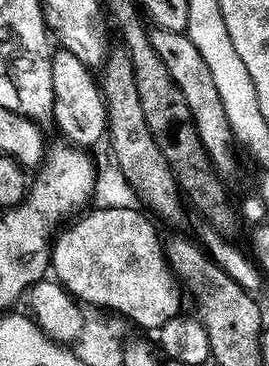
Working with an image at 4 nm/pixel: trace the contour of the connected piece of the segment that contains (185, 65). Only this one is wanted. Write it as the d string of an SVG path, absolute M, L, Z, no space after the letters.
M160 28L151 30L154 51L162 55L162 63L166 63L166 71L170 71L170 76L174 83L182 91L186 103L190 107L190 115L194 115L194 127L198 127L198 139L202 139L202 147L210 155L212 165L221 177L228 179L236 169L237 146L230 131L230 123L226 119L226 111L222 108L222 98L218 95L218 86L214 83L214 78L210 76L210 67L206 67L206 59L198 55L198 47L188 38L187 32L171 33L171 31Z

